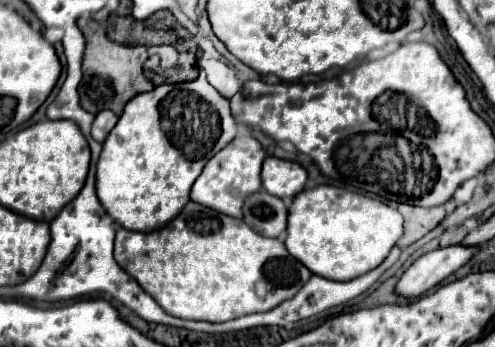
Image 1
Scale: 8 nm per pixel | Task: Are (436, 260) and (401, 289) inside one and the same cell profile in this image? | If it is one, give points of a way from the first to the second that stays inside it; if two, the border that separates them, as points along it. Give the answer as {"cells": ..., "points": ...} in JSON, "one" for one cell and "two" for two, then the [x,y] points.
{"cells":"one","points":[[421,279]]}

